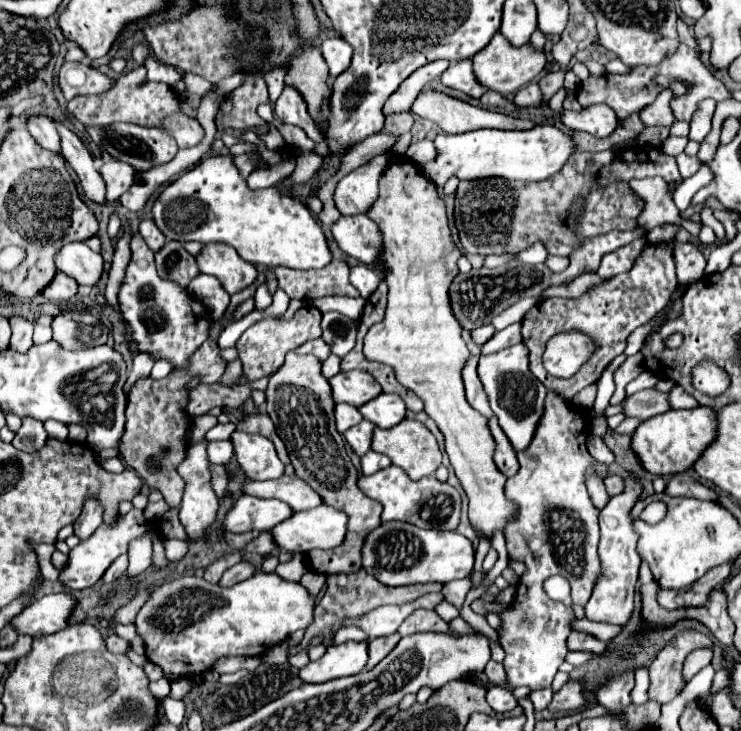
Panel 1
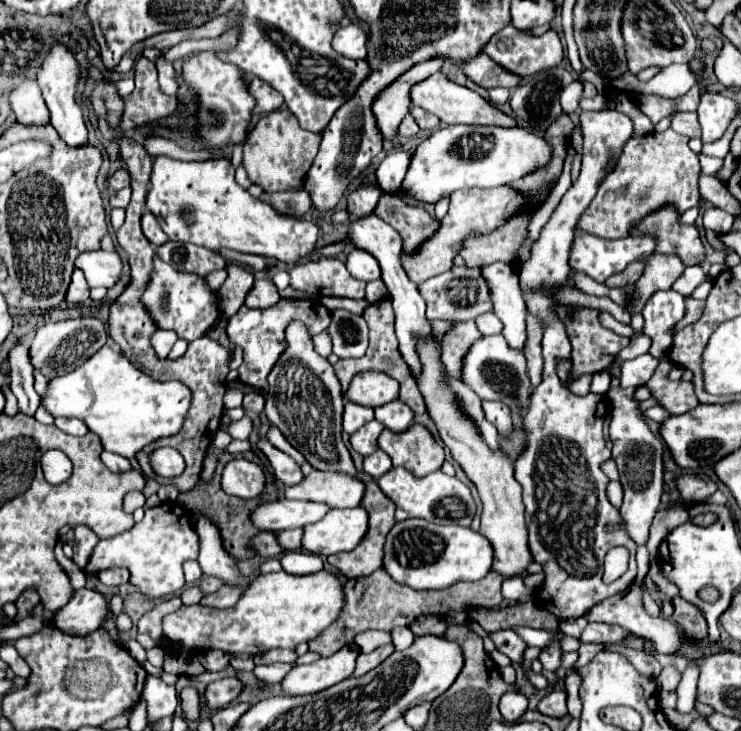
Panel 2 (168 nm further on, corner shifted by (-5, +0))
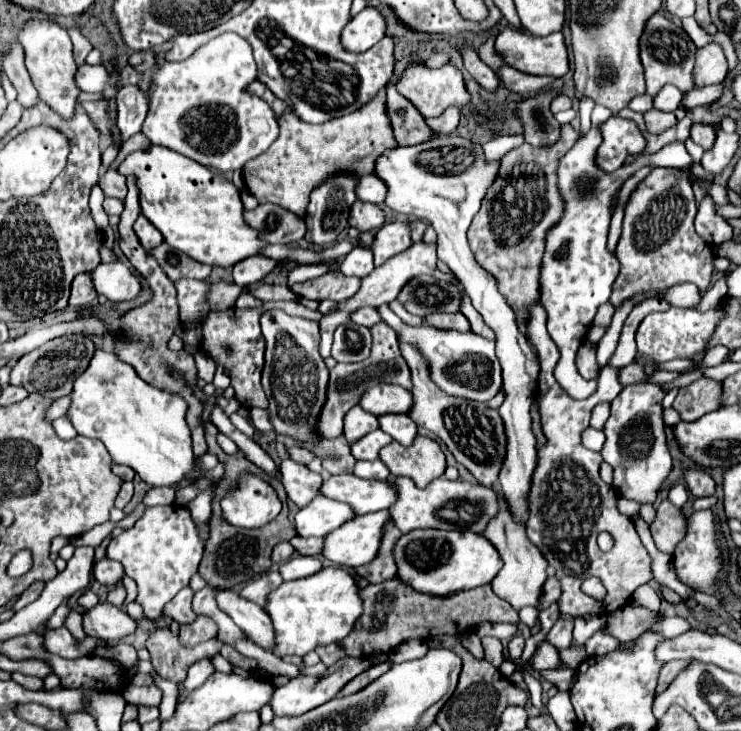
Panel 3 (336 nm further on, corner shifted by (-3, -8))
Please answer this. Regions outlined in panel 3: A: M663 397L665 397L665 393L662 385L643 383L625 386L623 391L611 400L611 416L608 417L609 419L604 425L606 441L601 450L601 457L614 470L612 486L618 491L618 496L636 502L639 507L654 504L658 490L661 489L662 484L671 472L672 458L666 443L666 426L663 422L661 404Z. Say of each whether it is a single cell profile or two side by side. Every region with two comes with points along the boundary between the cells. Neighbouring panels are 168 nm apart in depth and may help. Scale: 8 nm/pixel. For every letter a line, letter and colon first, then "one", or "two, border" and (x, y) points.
A: one

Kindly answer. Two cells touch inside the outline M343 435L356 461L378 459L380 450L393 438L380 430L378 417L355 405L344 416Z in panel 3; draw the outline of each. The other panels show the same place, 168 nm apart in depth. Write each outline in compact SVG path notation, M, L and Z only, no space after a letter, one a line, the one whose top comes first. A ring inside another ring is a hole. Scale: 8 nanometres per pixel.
M355 405L344 416L343 435L350 445L372 431L380 429L378 417Z
M378 429L353 442L350 445L350 451L356 461L373 461L378 459L380 450L391 441L393 438L389 434Z

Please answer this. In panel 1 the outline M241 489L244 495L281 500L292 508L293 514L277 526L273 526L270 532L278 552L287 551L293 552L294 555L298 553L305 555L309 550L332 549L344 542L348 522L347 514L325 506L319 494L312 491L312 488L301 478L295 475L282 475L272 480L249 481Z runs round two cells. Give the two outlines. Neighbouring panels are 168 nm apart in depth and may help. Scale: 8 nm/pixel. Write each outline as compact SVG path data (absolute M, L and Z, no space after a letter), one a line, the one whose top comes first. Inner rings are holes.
M282 475L280 478L272 480L249 481L241 489L244 495L281 500L295 512L322 505L319 494L312 491L304 480L295 475Z
M322 503L315 508L309 508L309 510L293 511L290 517L277 526L273 526L270 534L278 552L287 551L293 552L294 555L298 553L305 555L309 550L332 549L335 546L340 546L344 542L347 522L347 514Z

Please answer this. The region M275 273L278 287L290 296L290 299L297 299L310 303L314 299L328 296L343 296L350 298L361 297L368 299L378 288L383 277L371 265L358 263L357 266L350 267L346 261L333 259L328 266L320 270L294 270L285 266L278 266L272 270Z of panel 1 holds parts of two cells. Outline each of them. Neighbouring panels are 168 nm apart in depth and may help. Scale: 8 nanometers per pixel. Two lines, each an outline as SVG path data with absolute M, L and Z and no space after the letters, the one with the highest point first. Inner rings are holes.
M333 259L320 270L294 270L285 266L273 269L278 287L290 296L310 303L314 299L328 296L359 297L359 292L349 280L351 267L346 261Z
M358 263L357 266L351 267L349 280L352 286L358 290L359 297L368 299L383 281L383 277L371 265Z

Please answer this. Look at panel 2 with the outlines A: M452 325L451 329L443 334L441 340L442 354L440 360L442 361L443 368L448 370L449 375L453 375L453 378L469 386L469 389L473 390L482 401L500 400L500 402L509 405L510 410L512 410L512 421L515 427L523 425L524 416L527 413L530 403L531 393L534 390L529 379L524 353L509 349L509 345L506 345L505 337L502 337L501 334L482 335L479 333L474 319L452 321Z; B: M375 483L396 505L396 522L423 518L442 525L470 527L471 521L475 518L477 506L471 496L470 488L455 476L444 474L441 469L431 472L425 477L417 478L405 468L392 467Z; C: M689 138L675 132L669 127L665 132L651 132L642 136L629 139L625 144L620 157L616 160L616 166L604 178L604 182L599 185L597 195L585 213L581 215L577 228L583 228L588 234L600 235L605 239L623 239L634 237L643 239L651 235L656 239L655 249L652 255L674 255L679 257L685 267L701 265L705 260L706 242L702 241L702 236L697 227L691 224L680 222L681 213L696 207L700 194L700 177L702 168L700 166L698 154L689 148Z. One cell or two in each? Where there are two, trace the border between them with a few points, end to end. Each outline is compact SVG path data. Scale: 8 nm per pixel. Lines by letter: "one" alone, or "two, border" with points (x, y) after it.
A: two, border (481, 335), (469, 345), (462, 356), (460, 379)
B: one
C: two, border (680, 213), (672, 204), (661, 205), (642, 217), (629, 230), (629, 236)

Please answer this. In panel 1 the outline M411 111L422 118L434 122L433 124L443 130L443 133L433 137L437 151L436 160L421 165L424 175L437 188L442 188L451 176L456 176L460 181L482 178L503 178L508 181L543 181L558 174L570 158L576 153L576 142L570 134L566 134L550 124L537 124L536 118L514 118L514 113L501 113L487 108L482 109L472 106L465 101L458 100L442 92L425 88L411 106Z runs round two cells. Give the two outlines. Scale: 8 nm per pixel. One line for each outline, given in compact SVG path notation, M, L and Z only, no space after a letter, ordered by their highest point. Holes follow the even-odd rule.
M425 88L411 106L411 111L422 118L434 122L433 124L443 130L445 134L465 134L473 130L485 128L495 130L528 130L537 125L536 118L514 118L514 113L501 113L487 108L472 106L465 101L458 100L442 92Z
M537 124L528 130L495 130L485 128L483 130L473 130L465 134L445 134L440 133L432 138L437 151L436 160L421 165L424 175L430 178L430 181L437 188L442 188L451 176L456 176L460 181L475 180L482 178L503 178L508 181L543 181L558 174L570 158L576 153L576 142L570 134L566 134L550 124Z

